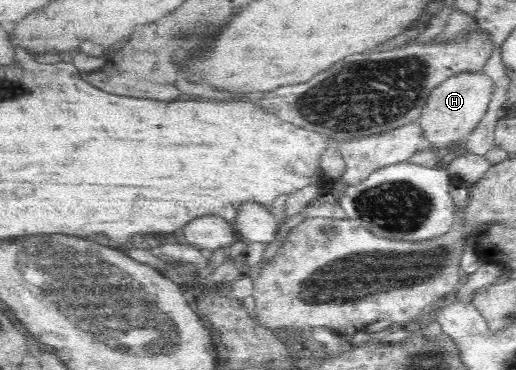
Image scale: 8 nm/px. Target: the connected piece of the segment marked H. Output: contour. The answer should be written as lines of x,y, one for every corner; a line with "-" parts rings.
462,71
443,80
439,87
430,93
421,112
419,125
423,129
425,145
441,155
447,155
449,147
462,143
477,125
484,119
485,112
491,101
493,80
483,72

